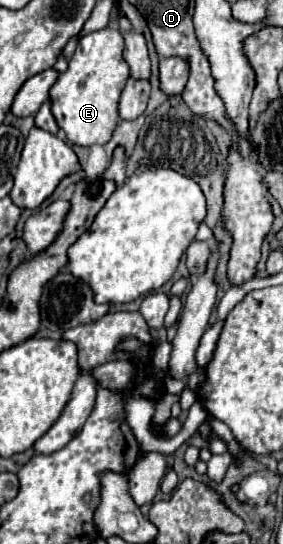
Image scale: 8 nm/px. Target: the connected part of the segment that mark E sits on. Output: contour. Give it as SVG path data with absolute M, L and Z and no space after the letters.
M103 28L85 34L69 60L69 68L59 74L51 86L51 106L59 128L65 132L71 144L93 146L107 144L117 122L119 96L129 78L129 64L123 60L123 36L119 30Z

